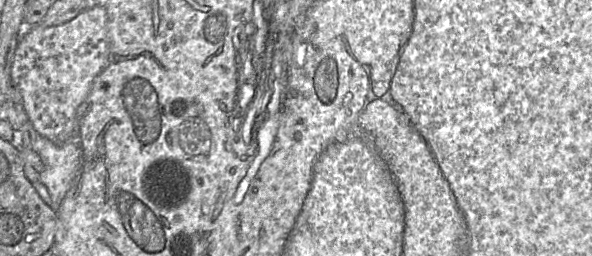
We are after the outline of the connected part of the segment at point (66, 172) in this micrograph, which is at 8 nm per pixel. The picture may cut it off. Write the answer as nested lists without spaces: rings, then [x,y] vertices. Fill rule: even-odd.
[[[37,133],[35,152],[44,164],[40,182],[47,188],[56,212],[82,166],[79,141],[58,145]]]

